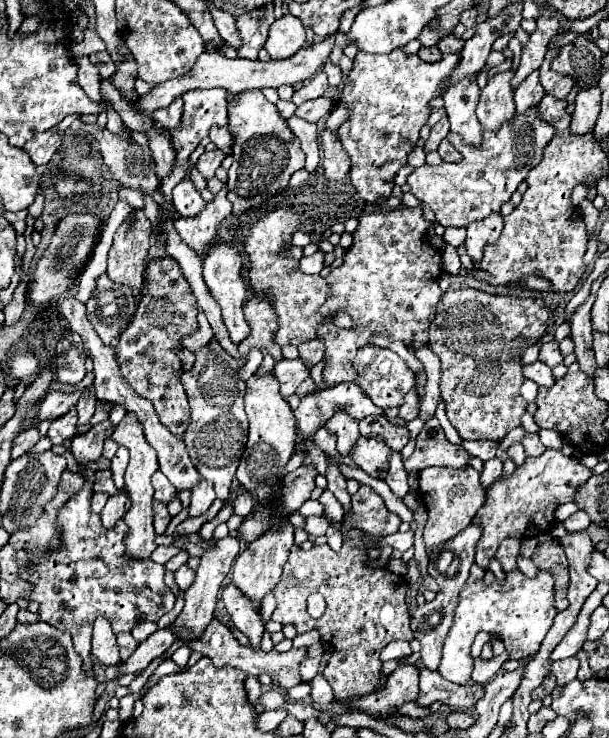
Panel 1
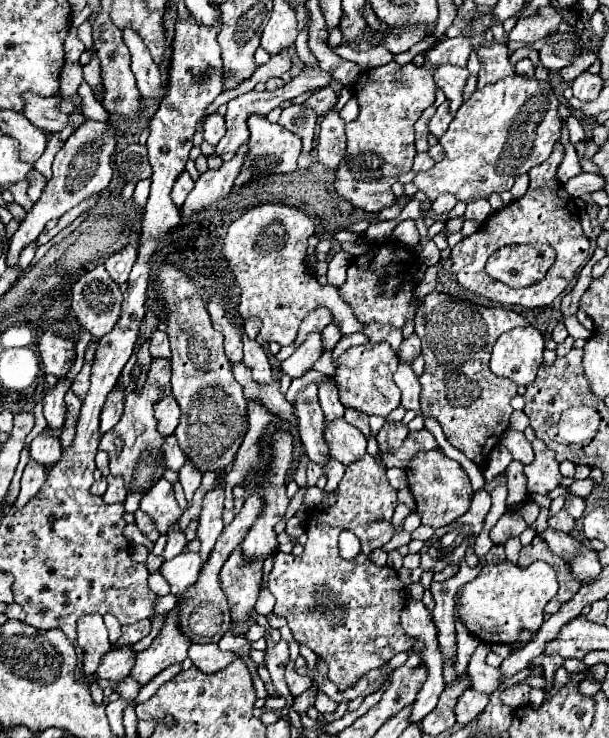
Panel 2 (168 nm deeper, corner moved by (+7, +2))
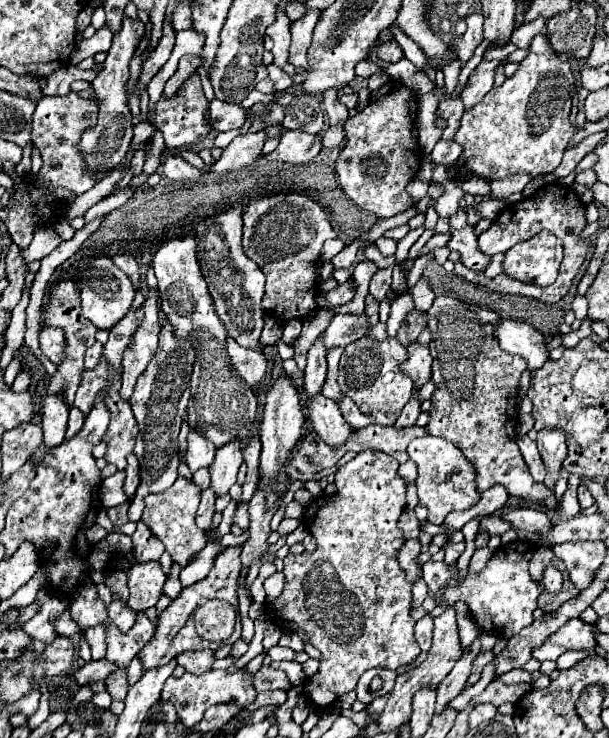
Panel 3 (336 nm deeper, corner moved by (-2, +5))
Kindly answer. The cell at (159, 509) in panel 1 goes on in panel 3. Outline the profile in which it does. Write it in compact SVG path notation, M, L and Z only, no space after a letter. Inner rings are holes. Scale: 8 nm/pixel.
M141 521L137 523L137 531L131 535L131 541L133 541L133 553L135 553L137 563L159 561L165 551L165 547L161 547L161 543L153 539L153 533Z

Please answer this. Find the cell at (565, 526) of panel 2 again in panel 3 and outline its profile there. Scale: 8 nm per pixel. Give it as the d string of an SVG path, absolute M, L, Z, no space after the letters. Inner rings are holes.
M571 475L569 477L569 483L567 483L567 491L559 503L559 509L555 509L555 515L559 517L575 517L581 507L579 507L579 501L577 501L577 487L581 483L581 477L579 475Z

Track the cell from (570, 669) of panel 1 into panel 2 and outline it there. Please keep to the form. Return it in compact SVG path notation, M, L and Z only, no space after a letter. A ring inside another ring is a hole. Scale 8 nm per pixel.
M542 654L534 664L542 664L544 666L544 677L547 681L554 679L554 674L556 674L556 670L564 664L564 658L560 658L560 656L546 656L546 654Z

